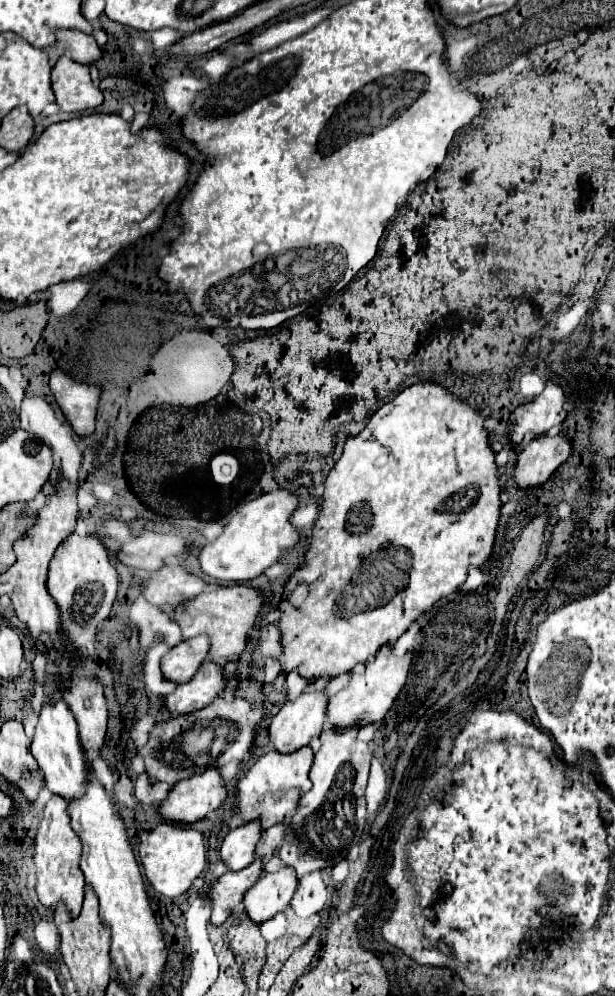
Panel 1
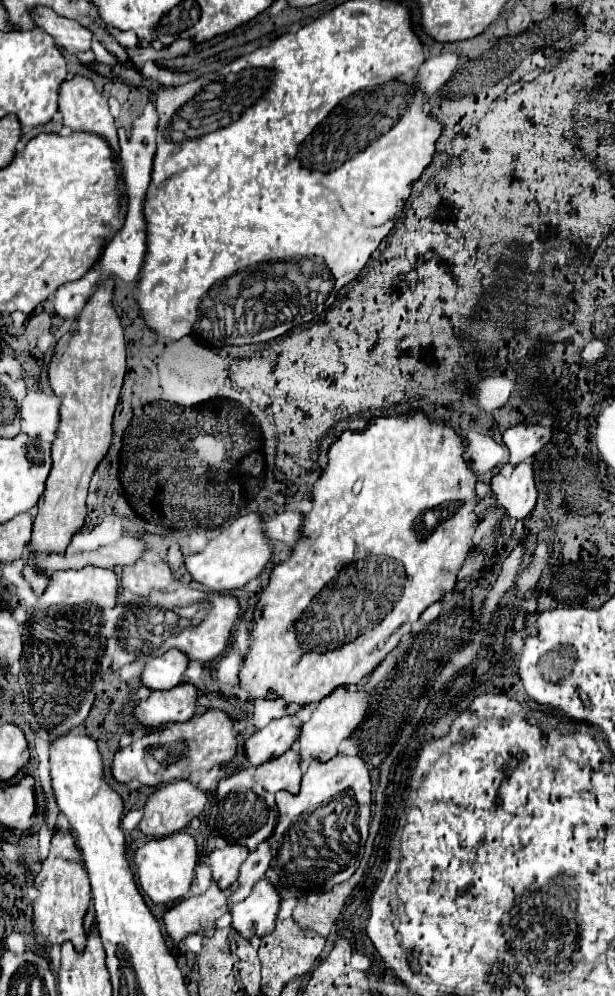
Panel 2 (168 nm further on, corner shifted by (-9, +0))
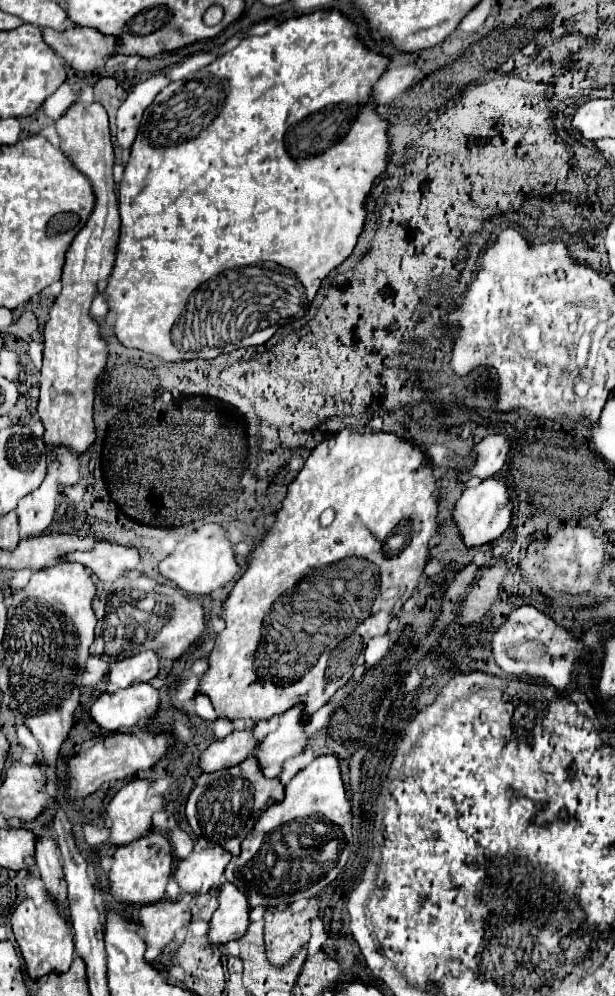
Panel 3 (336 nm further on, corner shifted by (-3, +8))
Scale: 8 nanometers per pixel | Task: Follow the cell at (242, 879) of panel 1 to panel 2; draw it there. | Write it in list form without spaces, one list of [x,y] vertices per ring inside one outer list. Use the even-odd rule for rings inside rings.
[[[212,884],[204,894],[190,896],[168,908],[162,916],[162,922],[172,944],[178,946],[190,934],[210,938],[216,930],[214,922],[228,912],[228,894],[228,890],[220,890],[216,884]]]

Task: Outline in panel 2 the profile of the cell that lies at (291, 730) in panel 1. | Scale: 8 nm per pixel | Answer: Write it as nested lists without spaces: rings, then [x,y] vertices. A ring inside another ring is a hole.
[[[286,714],[278,720],[272,720],[266,728],[252,734],[244,740],[244,756],[250,764],[258,766],[266,760],[280,756],[282,752],[290,750],[300,734],[300,728],[292,726],[292,718]]]

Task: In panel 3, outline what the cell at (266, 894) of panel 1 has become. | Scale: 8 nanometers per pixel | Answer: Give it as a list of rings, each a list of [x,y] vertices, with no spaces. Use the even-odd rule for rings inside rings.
[[[226,882],[222,886],[220,904],[210,920],[210,942],[226,944],[238,940],[248,932],[250,926],[250,902],[248,896],[234,884]]]

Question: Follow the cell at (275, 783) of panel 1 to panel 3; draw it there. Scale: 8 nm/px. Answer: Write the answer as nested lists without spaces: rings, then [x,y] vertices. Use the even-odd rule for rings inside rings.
[[[254,756],[234,768],[202,774],[186,800],[186,818],[196,836],[206,838],[210,846],[224,846],[234,856],[240,854],[242,840],[252,832],[262,812],[274,800],[282,800],[284,784],[280,778],[266,778]]]

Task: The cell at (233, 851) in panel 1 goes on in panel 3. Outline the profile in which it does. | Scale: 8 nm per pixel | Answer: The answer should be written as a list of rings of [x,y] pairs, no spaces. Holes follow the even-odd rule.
[[[206,848],[192,852],[188,858],[180,860],[174,880],[180,884],[182,892],[192,892],[192,894],[202,894],[208,892],[214,884],[222,884],[224,880],[224,870],[228,862],[232,860],[232,854],[226,852],[224,848]]]

